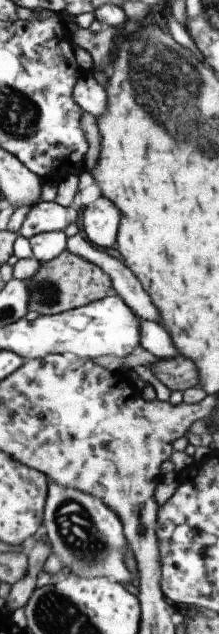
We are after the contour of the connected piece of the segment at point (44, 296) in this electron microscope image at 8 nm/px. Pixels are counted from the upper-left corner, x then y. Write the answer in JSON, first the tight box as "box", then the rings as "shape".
{"box":[24,249,112,315],"shape":[[[66,249],[53,260],[39,263],[37,272],[24,282],[29,288],[27,310],[37,312],[39,315],[55,315],[85,306],[89,302],[97,302],[105,298],[109,288],[112,288],[110,279],[95,264],[71,254]]]}

